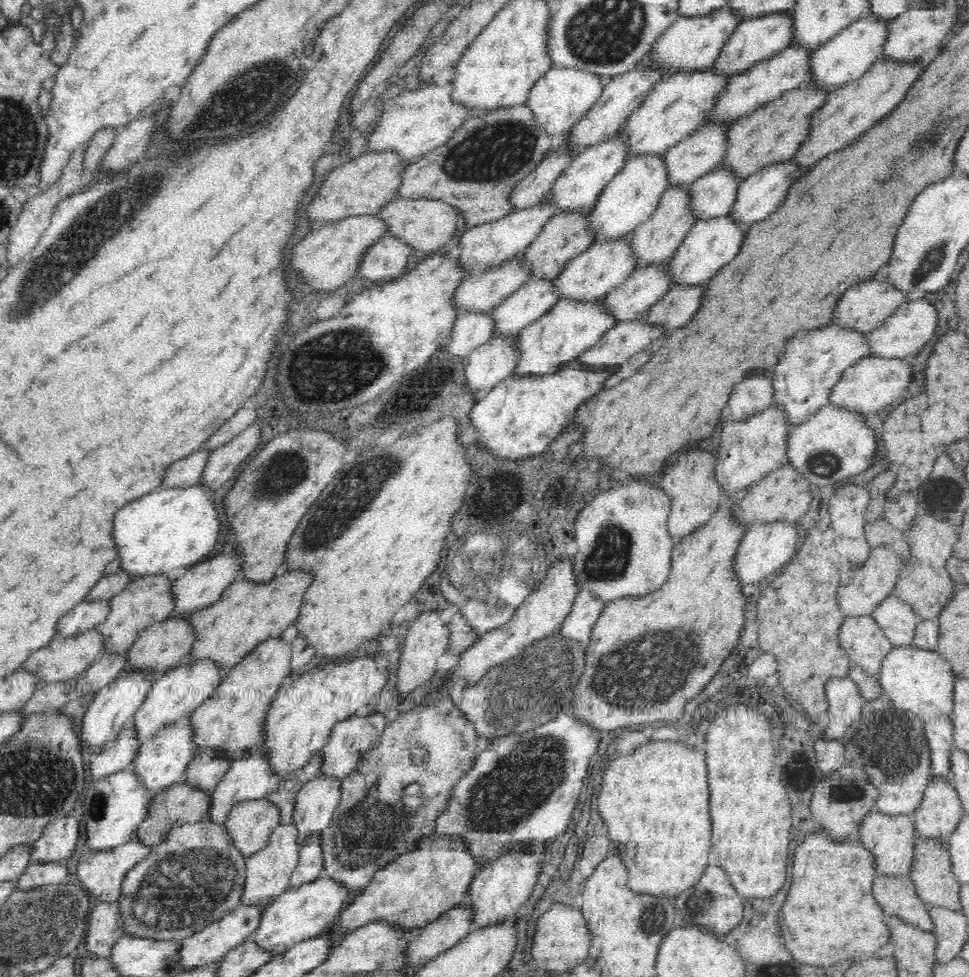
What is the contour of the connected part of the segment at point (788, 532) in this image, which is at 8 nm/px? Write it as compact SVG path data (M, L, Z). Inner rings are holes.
M776 522L775 524L758 524L747 529L736 547L732 557L731 572L736 580L739 580L738 586L742 590L750 590L754 584L762 582L770 574L774 574L778 568L784 566L794 554L794 548L798 545L797 527L795 524L787 522Z

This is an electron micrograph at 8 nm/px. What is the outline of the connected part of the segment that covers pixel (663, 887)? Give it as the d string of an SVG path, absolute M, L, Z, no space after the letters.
M670 740L670 742L650 742L648 746L636 748L636 752L632 752L632 756L624 756L624 758L612 760L612 762L608 764L608 770L604 770L596 806L598 806L598 814L600 814L602 822L604 822L606 828L608 828L608 838L618 844L620 854L622 854L622 858L624 858L624 864L628 866L627 869L628 872L630 872L628 884L630 884L632 890L642 892L642 894L652 894L652 896L656 897L665 896L673 899L687 888L694 886L694 884L700 880L704 869L710 864L708 850L712 848L712 841L710 840L710 814L708 814L709 787L708 784L706 784L707 770L704 760L705 753L700 745L686 742L686 740L682 744Z

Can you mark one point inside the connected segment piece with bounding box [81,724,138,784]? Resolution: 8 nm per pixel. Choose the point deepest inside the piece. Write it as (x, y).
(115, 756)

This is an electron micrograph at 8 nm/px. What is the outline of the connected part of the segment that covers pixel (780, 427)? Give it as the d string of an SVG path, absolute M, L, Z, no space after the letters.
M777 405L742 420L733 420L720 428L720 444L714 452L716 464L713 477L723 493L736 497L773 470L786 464L785 434L790 428Z

